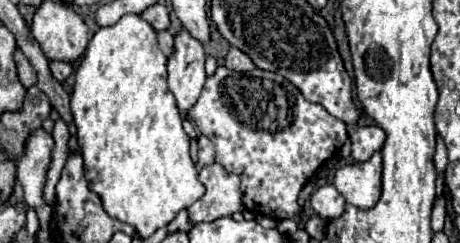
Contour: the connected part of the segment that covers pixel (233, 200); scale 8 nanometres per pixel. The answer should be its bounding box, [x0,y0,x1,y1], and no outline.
[188,164,244,224]

